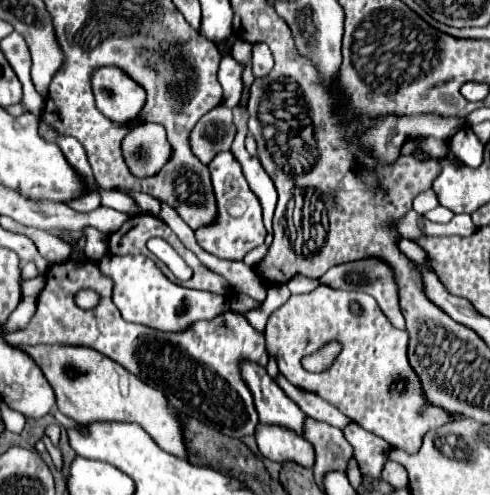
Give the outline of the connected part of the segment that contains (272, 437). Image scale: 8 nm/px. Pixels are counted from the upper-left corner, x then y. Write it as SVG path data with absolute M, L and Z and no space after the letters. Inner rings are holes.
M259 424L255 438L261 454L273 462L285 464L287 460L291 460L303 468L313 468L315 464L313 444L287 428Z

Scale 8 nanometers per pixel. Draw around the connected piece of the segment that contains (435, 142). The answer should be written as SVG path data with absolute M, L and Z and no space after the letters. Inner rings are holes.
M428 136L427 140L422 140L419 144L419 148L429 154L430 156L435 156L436 158L441 156L446 156L448 153L447 142L439 140L433 136Z

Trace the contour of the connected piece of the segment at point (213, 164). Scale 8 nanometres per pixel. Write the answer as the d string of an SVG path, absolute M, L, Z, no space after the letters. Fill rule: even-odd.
M219 152L211 162L209 162L209 172L211 172L211 182L213 182L213 192L217 200L217 220L213 226L213 236L199 236L199 228L195 230L195 238L199 246L225 260L243 260L245 254L249 254L253 248L261 246L265 242L265 226L261 220L261 204L257 196L249 190L249 184L243 176L241 166L237 164L235 156L231 152Z

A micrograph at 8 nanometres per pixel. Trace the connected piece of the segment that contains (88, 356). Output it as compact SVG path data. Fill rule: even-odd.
M29 346L29 348L23 348L23 350L43 370L47 382L51 384L51 388L57 396L57 408L63 414L71 416L73 420L77 420L81 424L93 424L97 420L137 422L157 442L159 448L163 448L165 452L171 452L173 456L179 456L179 458L187 460L187 456L183 456L183 432L179 432L179 416L181 414L179 414L177 408L171 406L171 402L167 400L167 396L163 396L161 390L149 388L149 384L139 380L135 374L127 372L117 362L113 362L111 358L99 354L97 350L91 350L91 348L83 348L83 346Z

